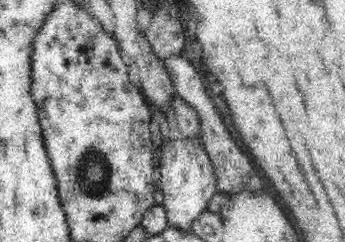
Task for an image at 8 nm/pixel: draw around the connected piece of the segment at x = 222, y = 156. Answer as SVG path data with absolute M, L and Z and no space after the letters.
M178 54L167 56L163 63L170 75L174 91L180 95L184 102L194 108L200 119L200 126L202 126L201 138L215 170L217 190L227 193L247 193L252 189L259 189L264 186L262 178L258 176L258 172L252 167L250 158L246 157L246 154L238 147L238 144L227 130L227 126L224 125L222 115L218 112L214 100L206 92L202 75L194 67L193 60Z

